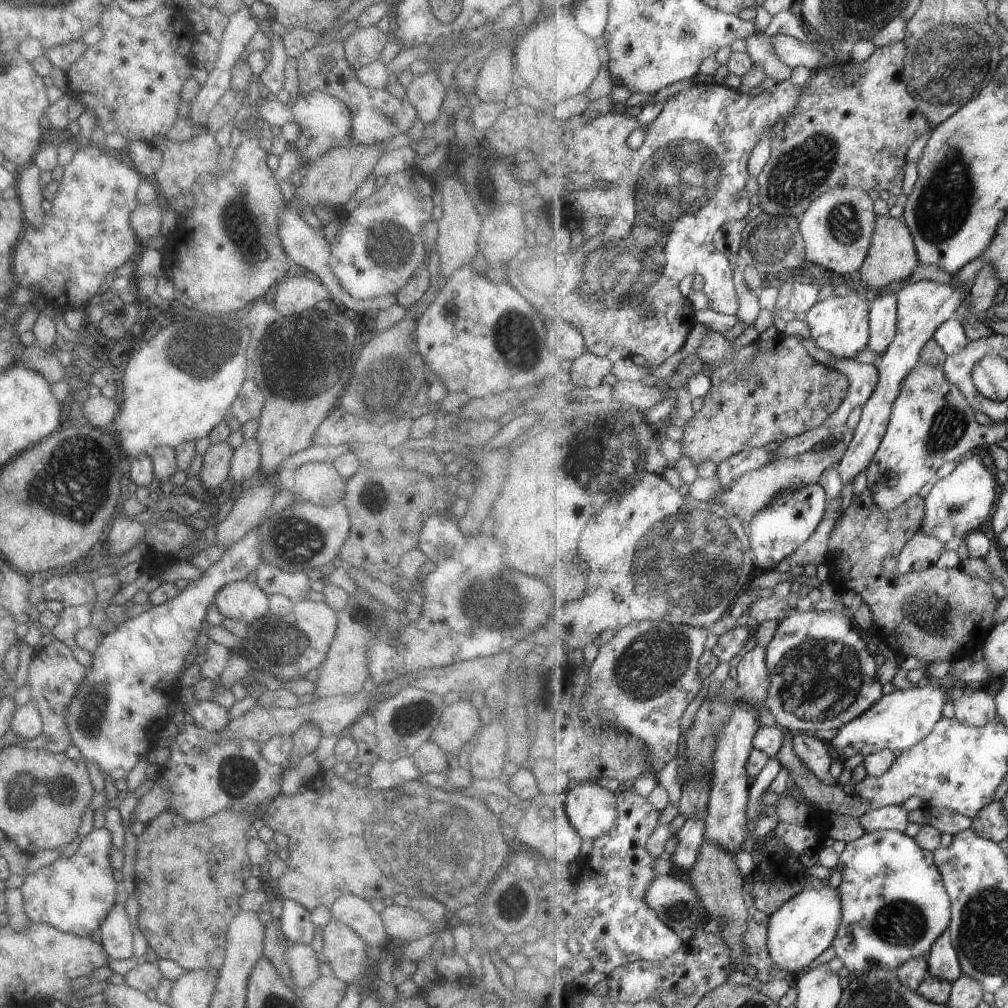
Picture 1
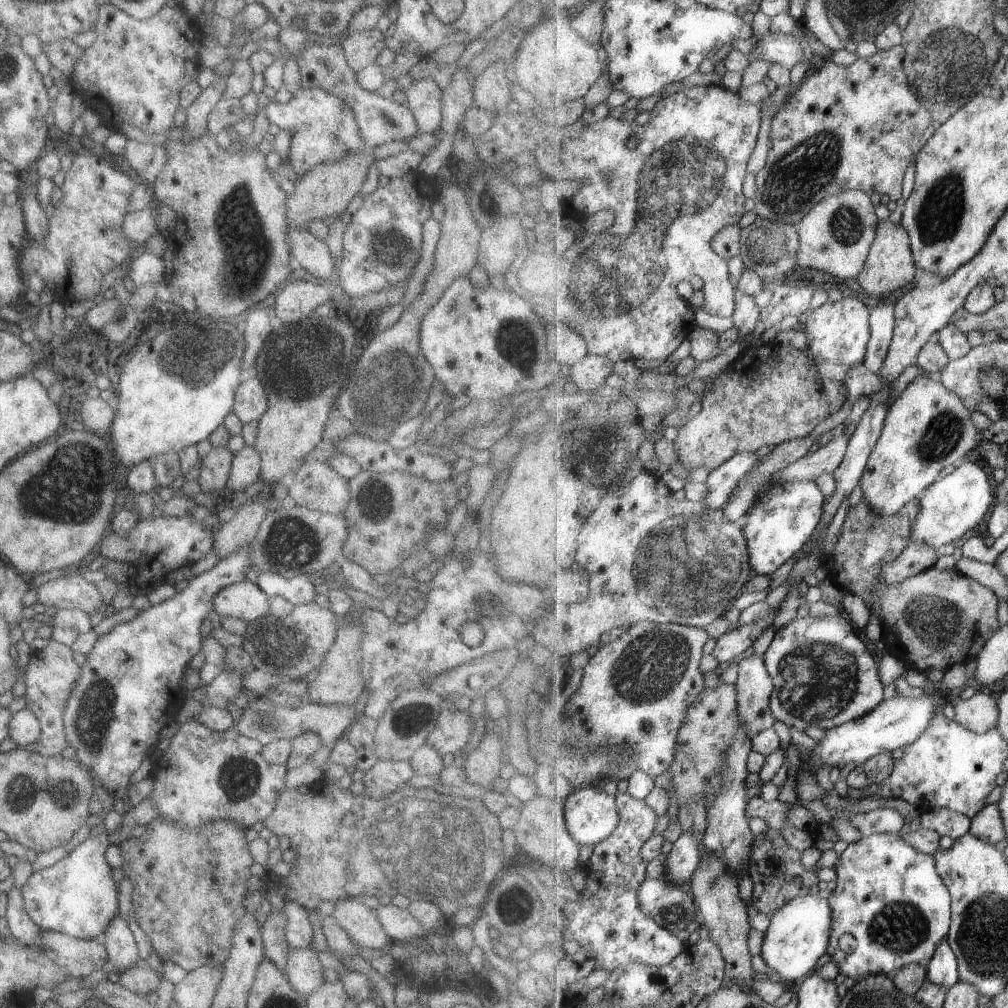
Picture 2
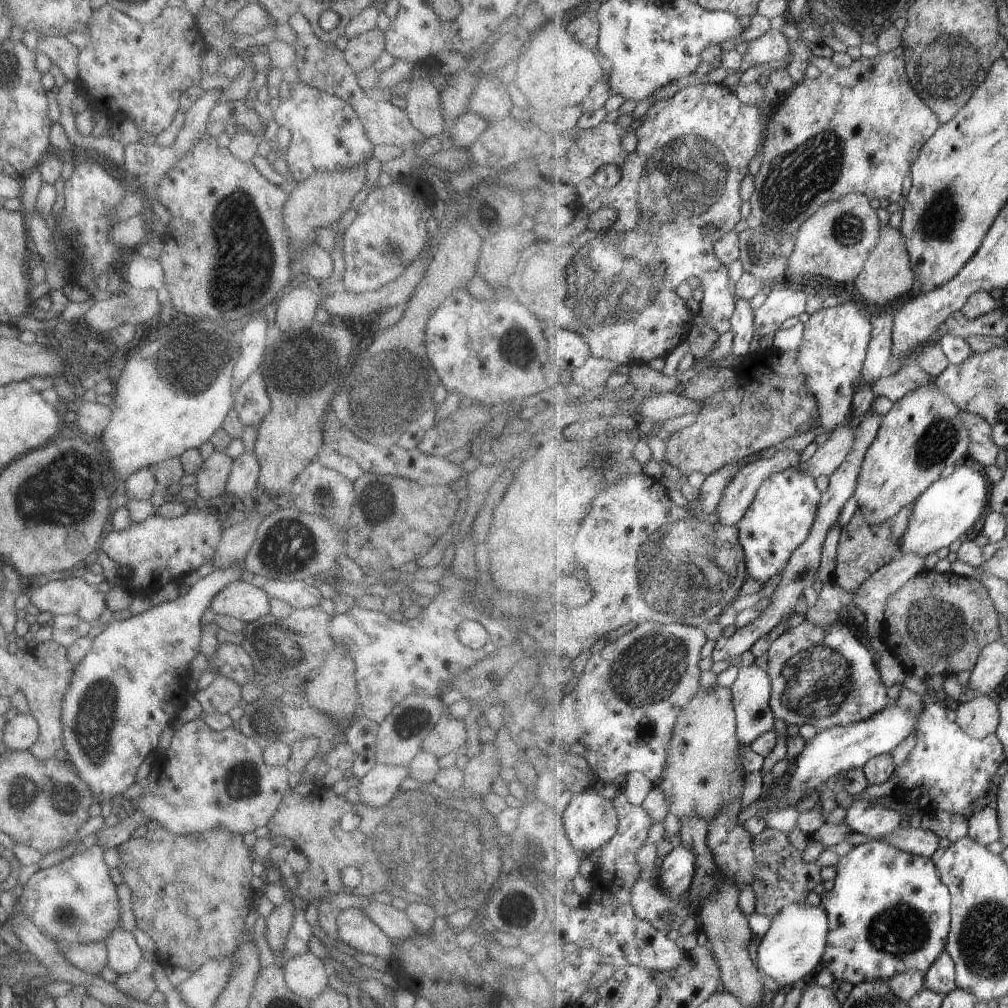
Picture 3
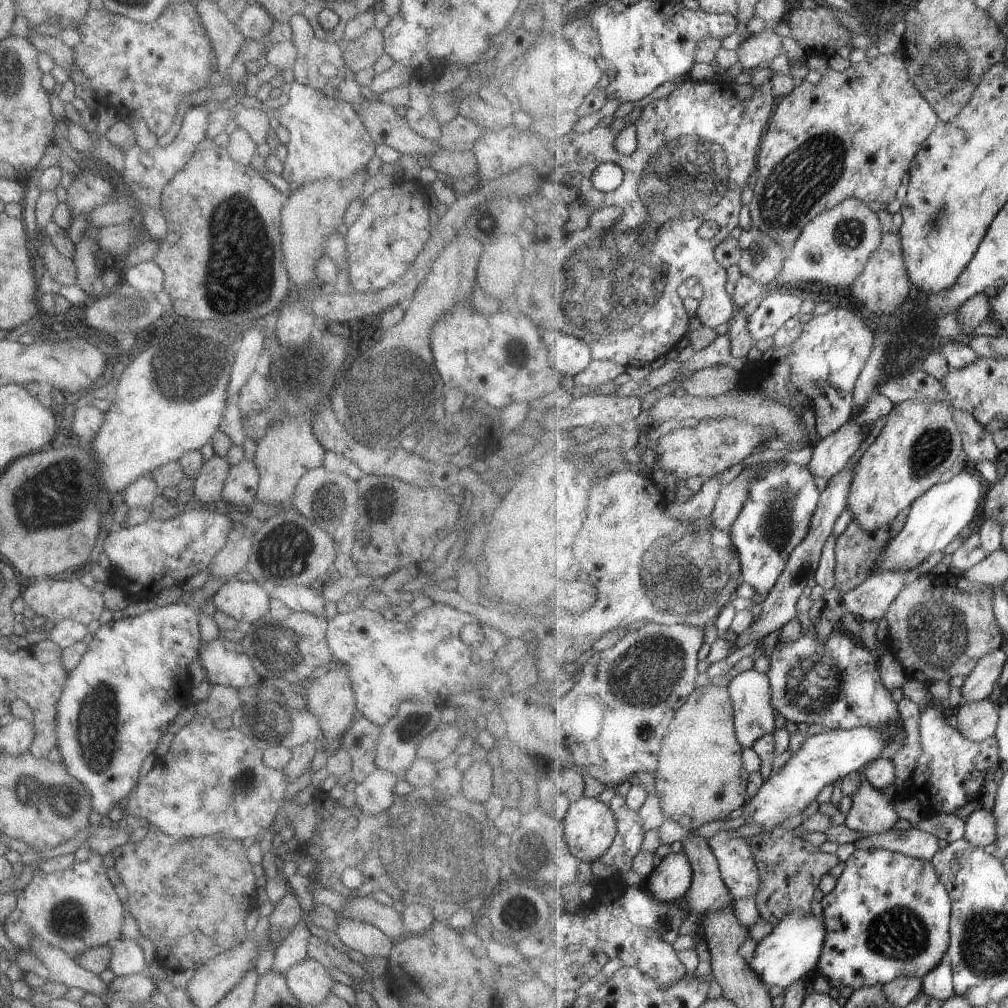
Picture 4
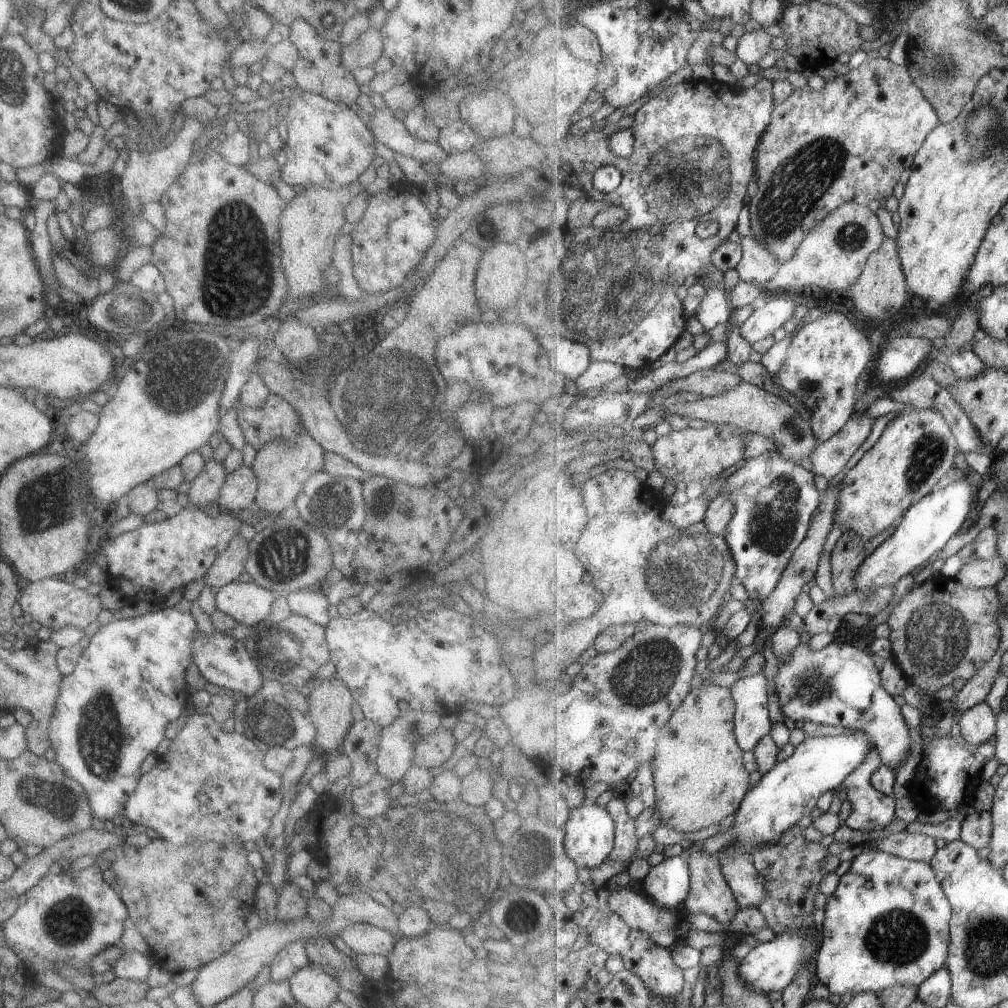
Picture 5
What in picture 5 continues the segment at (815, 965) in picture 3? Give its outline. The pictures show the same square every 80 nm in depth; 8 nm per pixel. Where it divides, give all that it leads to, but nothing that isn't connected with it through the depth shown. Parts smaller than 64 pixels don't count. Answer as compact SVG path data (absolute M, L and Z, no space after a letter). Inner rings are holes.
M813 928L794 935L776 935L773 940L757 945L741 960L738 973L750 989L753 986L756 993L767 995L773 991L784 991L796 978L796 974L803 965L812 966L813 961L809 958L817 950L817 944L814 941L815 931L815 928Z

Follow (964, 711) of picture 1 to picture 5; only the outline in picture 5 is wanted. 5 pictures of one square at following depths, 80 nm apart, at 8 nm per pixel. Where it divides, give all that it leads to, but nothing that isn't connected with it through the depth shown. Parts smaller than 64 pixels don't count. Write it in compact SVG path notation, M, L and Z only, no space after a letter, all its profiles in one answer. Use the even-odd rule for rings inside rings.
M984 701L958 716L963 741L982 745L993 741L997 730L997 716Z

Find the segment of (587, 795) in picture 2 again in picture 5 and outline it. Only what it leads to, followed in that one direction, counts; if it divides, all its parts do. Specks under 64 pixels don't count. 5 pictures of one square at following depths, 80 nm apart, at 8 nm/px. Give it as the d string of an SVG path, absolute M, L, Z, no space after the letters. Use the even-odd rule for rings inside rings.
M574 798L570 819L564 827L566 828L564 845L567 854L579 867L598 871L599 866L609 860L609 855L616 847L616 819L607 807Z

